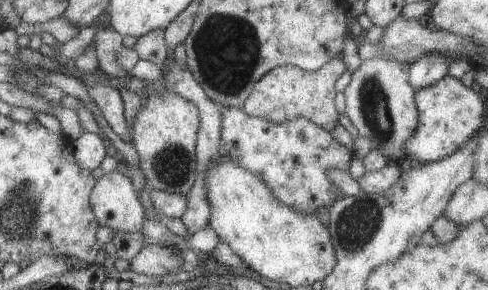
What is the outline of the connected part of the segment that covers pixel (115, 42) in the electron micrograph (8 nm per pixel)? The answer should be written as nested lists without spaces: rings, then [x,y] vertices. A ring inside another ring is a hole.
[[[99,28],[95,34],[97,59],[99,60],[99,70],[108,76],[122,79],[129,77],[127,72],[123,71],[117,60],[117,54],[123,47],[121,37],[112,28]]]

